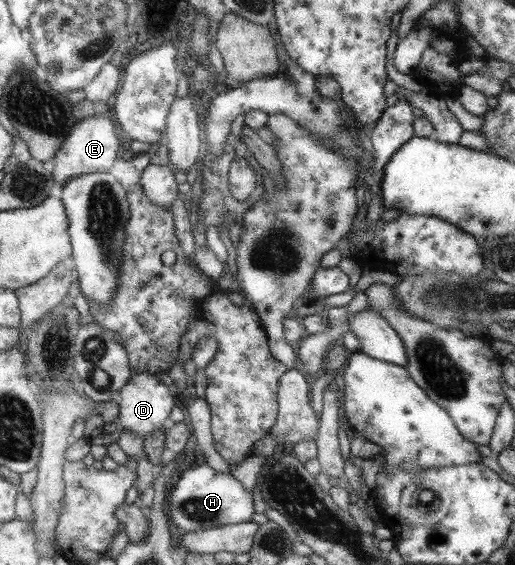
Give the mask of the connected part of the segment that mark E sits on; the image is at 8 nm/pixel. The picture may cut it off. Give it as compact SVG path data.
M90 116L80 120L64 140L62 147L54 154L54 179L60 187L80 174L110 172L110 166L116 160L120 140L114 132L114 122L106 116Z

